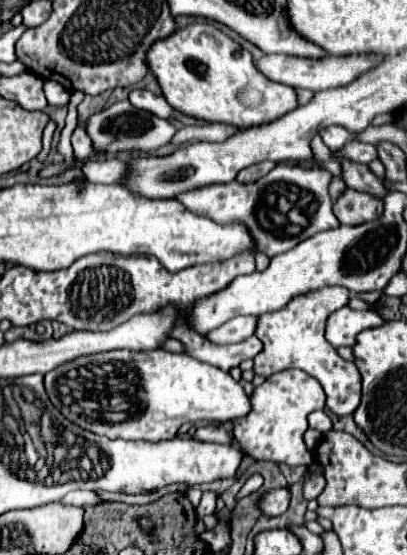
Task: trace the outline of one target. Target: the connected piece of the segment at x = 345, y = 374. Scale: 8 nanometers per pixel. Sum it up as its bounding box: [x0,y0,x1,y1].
[255,285,361,415]

